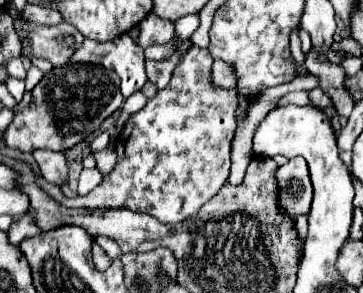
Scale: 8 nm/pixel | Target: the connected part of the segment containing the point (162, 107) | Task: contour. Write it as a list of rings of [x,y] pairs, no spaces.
[[[193,45],[185,53],[169,85],[129,117],[117,137],[119,161],[91,193],[65,197],[43,177],[39,177],[37,185],[63,207],[125,207],[147,213],[161,223],[181,223],[193,217],[229,177],[229,153],[235,135],[235,111],[239,107],[235,89],[213,87],[211,65],[213,57],[207,49]]]

